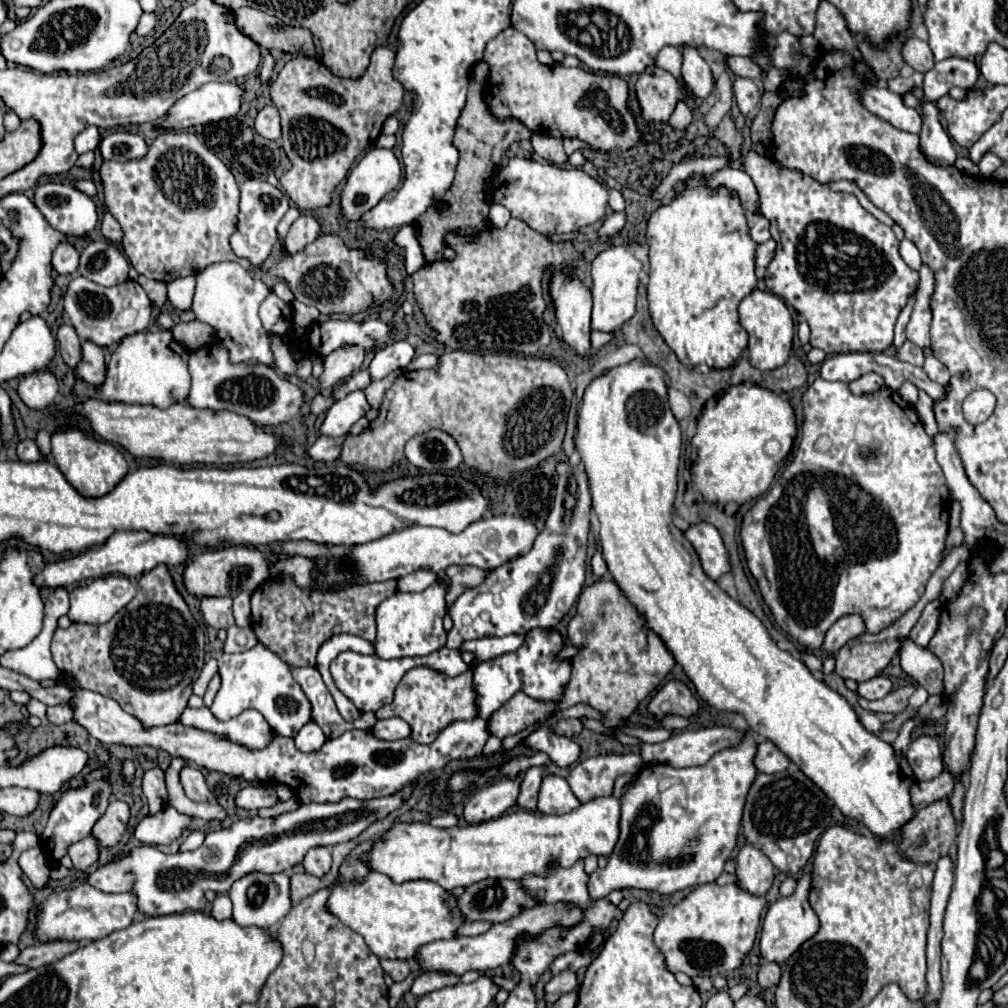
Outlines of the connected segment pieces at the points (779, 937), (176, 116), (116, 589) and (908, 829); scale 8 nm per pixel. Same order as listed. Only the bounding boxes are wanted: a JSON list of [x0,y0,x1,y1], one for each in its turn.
[[760,876,820,966],[164,82,244,130],[68,576,136,624],[898,798,958,864]]

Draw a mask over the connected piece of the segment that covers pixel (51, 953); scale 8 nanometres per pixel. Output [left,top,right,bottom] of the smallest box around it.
[16,942,78,968]

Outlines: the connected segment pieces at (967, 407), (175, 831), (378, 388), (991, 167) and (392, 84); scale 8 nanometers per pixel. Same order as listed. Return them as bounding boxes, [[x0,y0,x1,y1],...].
[[964,390,996,424],[134,806,190,846],[364,372,400,408],[978,154,1002,176],[270,46,404,210]]

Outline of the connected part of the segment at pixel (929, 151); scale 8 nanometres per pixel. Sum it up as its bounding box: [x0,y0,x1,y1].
[910,86,956,166]

